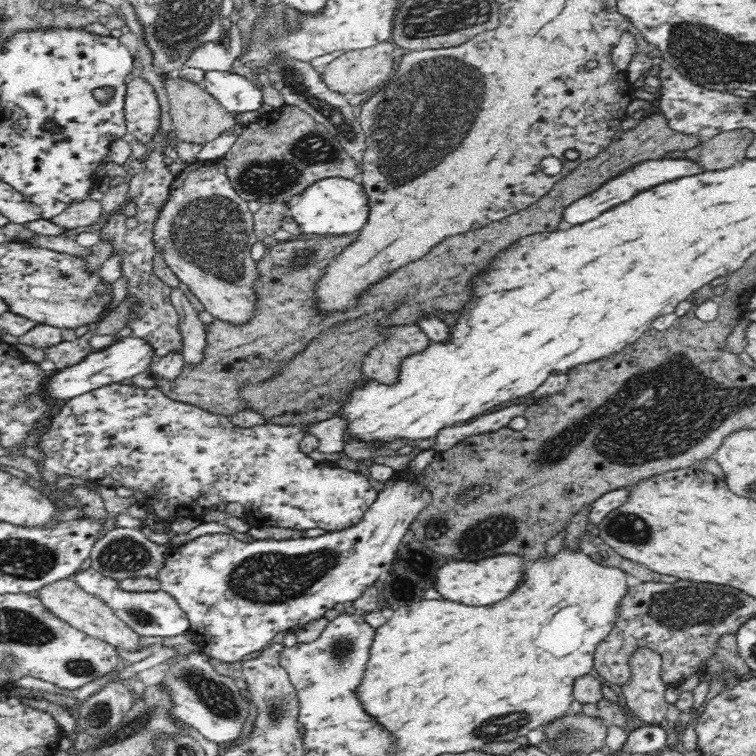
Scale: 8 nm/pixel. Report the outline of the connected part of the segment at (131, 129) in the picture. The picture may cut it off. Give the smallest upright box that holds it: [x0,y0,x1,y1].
[124,78,161,145]

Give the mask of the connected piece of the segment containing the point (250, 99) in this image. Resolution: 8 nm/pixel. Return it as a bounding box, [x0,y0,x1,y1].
[201,71,262,117]

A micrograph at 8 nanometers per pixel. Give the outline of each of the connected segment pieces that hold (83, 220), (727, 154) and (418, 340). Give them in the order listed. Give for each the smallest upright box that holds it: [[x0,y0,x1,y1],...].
[[49,199,102,228],[685,129,754,170],[362,324,432,386]]

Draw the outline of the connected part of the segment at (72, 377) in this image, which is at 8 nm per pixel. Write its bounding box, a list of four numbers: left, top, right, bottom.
[45,334,156,401]

